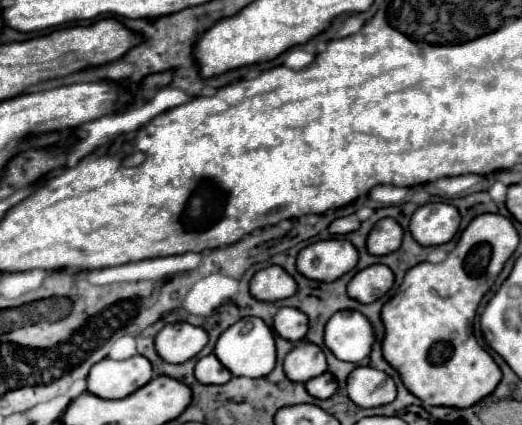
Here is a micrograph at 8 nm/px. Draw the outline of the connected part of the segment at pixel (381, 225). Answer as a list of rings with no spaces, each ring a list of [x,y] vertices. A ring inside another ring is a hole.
[[[382,219],[374,225],[374,229],[368,235],[366,249],[372,255],[388,255],[396,251],[402,243],[402,227],[394,219]]]

